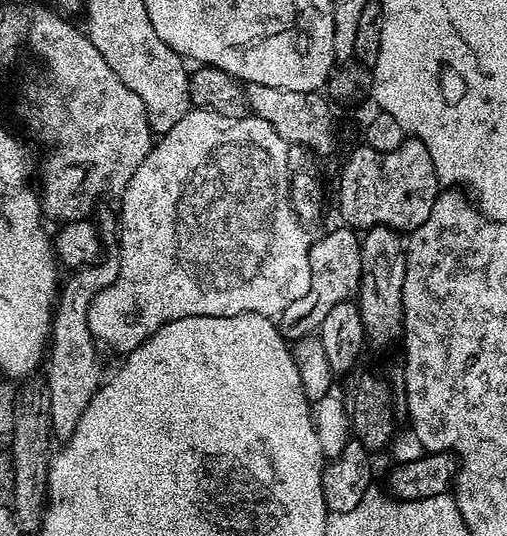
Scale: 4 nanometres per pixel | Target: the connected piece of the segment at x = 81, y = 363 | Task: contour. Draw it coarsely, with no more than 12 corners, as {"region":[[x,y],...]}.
{"region":[[100,205],[102,258],[62,283],[45,379],[51,432],[73,436],[104,381],[89,308],[121,272],[119,220]]}

